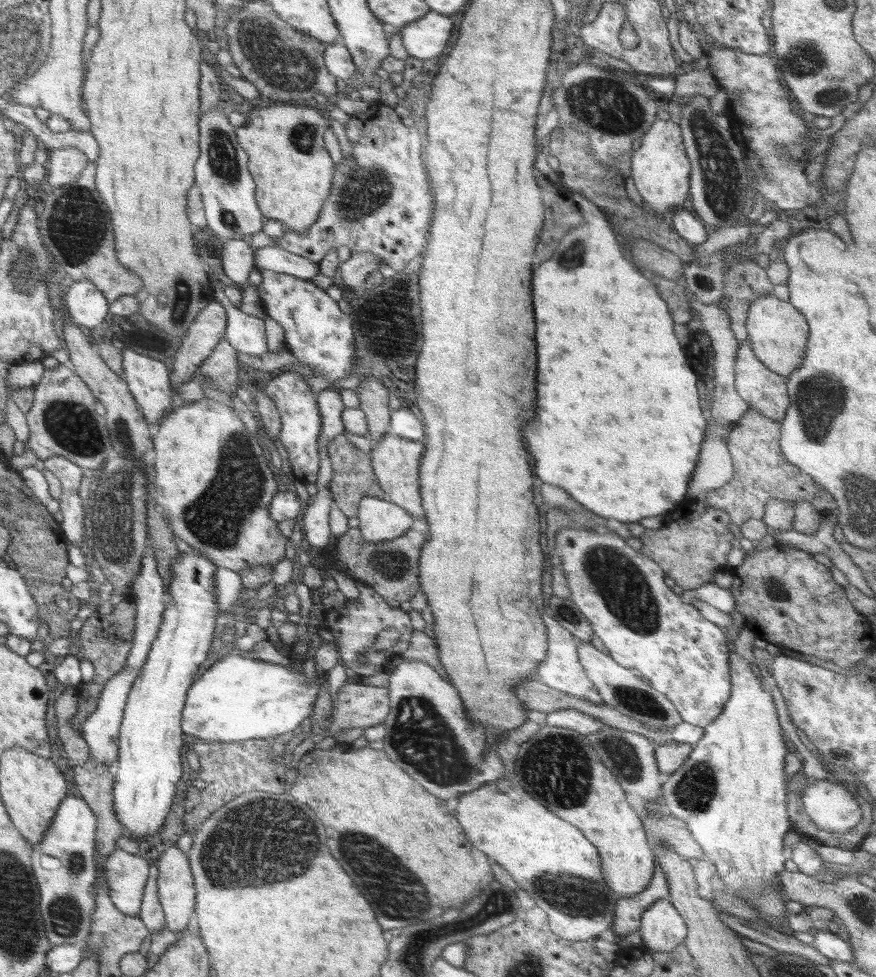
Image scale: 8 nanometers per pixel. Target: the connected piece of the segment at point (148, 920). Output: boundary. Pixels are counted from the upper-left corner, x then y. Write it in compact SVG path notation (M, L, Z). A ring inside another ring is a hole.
M156 863L151 866L151 877L148 878L147 888L144 893L144 900L139 916L146 928L152 933L165 928L165 914L161 907L157 893L157 877L159 870Z

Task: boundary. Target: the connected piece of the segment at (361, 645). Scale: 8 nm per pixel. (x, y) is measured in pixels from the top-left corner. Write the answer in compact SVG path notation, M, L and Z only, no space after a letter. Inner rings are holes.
M355 577L353 579L360 592L358 599L346 602L346 613L345 610L326 610L323 626L331 630L337 638L336 643L342 664L353 670L357 676L367 677L386 670L386 665L391 658L394 658L396 654L401 654L409 647L413 628L408 613L400 608L390 607L386 600L373 590L371 586L368 586L365 581ZM387 628L396 628L400 632L398 641L392 647L382 651L375 651L372 646L375 644L377 635ZM358 656L364 656L366 662L361 663L358 660Z

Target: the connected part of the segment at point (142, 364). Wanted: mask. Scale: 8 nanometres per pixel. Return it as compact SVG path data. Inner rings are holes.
M128 347L121 352L122 366L127 387L130 388L139 409L150 426L164 414L170 402L170 380L168 370L162 362L144 354L138 354Z

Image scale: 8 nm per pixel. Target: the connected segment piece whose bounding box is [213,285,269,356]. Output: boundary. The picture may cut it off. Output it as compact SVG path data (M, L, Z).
M216 285L213 288L213 293L214 300L226 310L227 330L225 337L229 343L237 351L250 354L250 356L260 356L268 352L264 320L241 312L223 294L222 285Z

